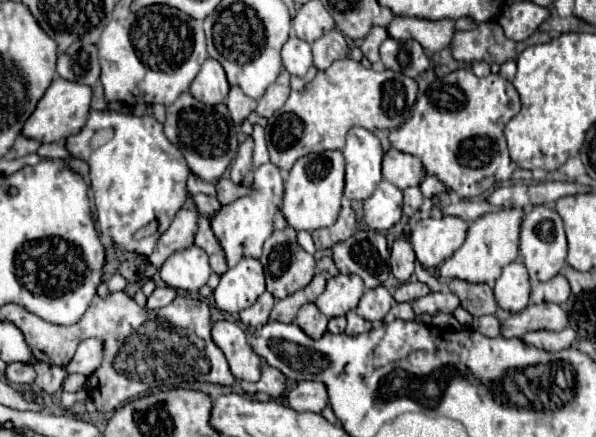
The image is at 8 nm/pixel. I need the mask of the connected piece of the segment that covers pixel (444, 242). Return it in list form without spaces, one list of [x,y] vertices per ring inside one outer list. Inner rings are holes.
[[[460,217],[422,219],[414,225],[410,243],[420,263],[430,269],[444,263],[466,239],[468,223]]]

